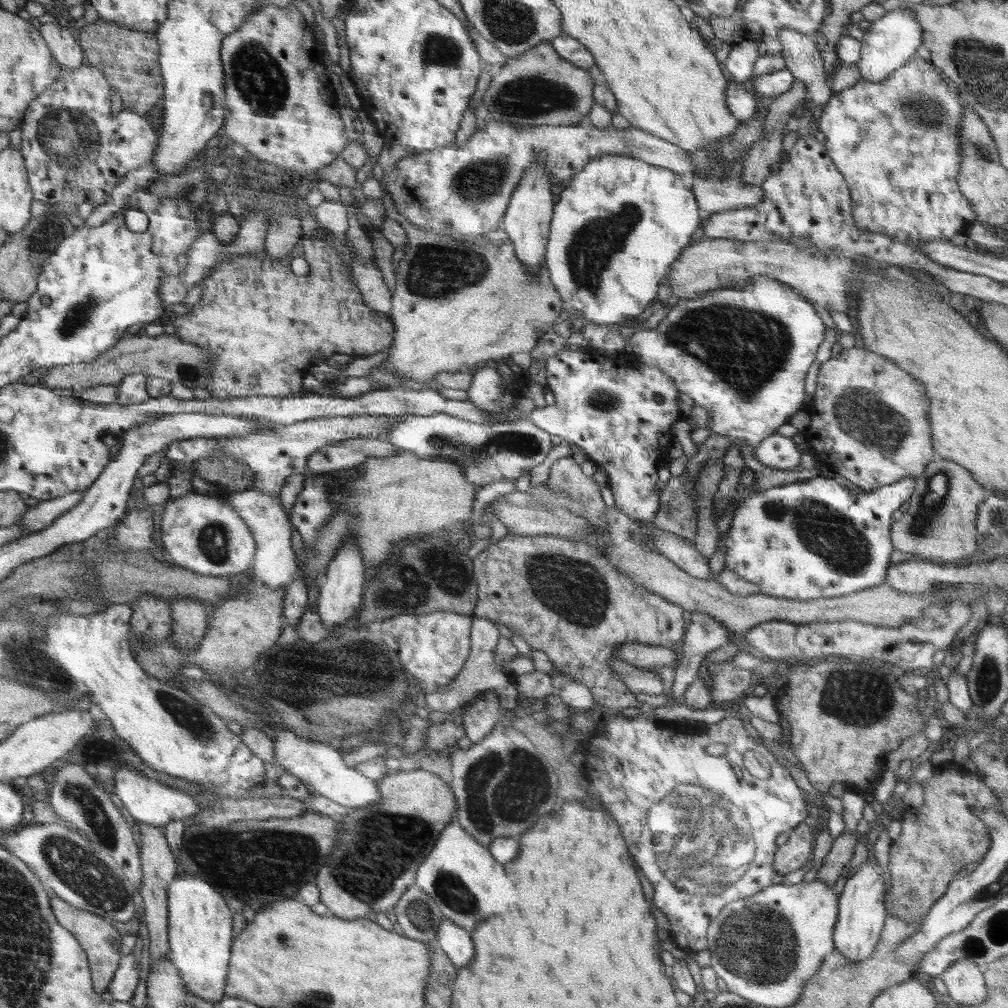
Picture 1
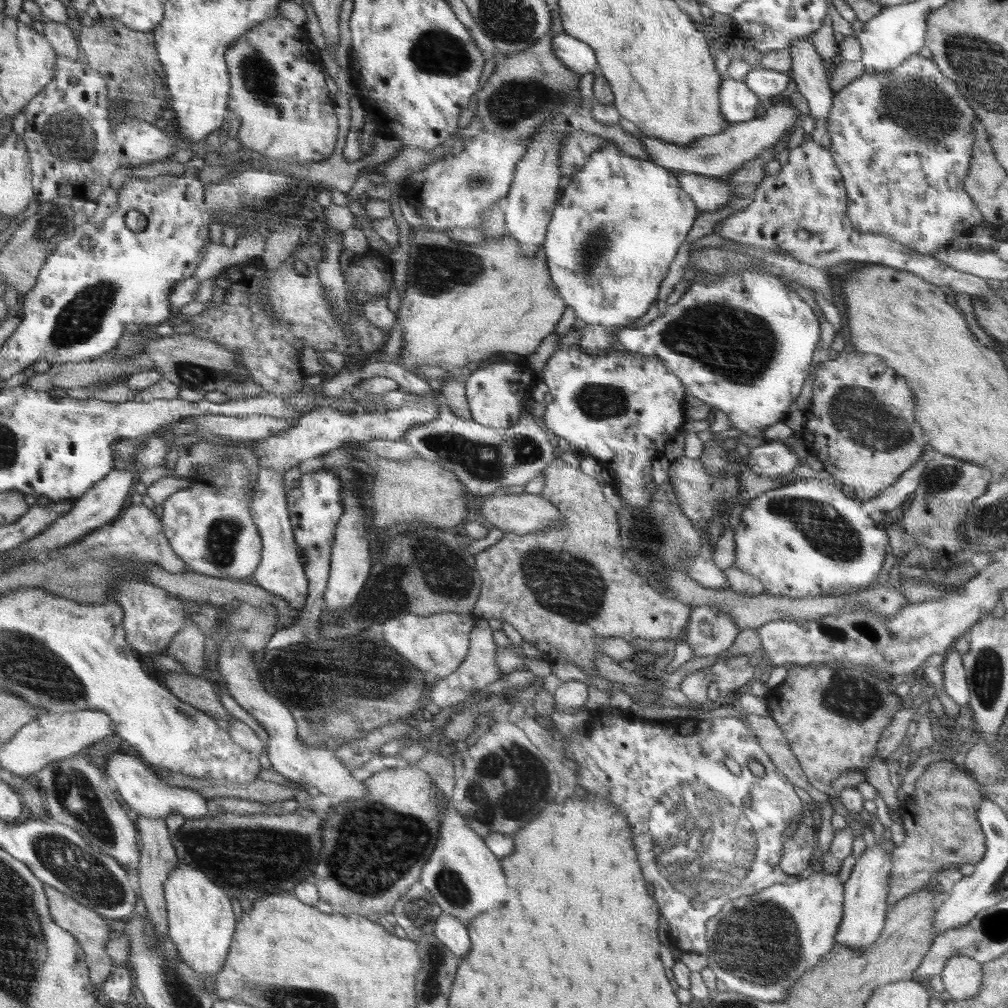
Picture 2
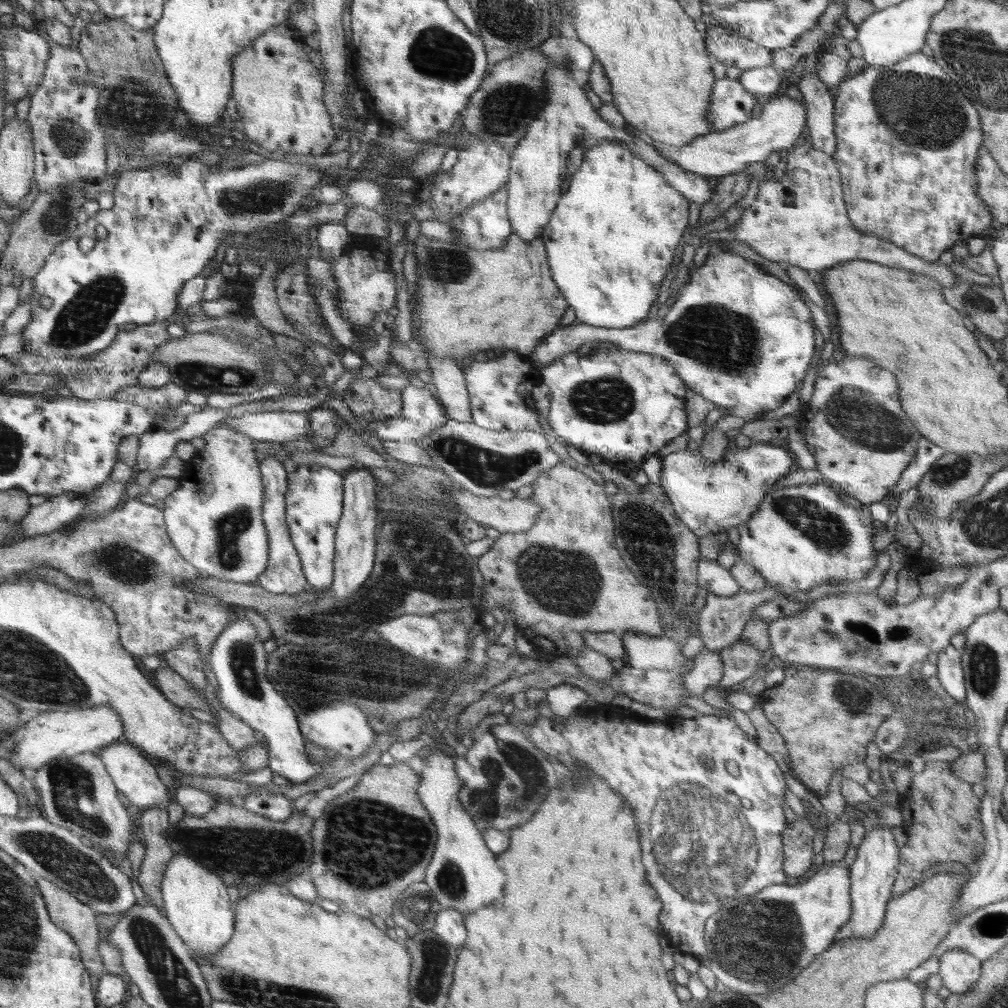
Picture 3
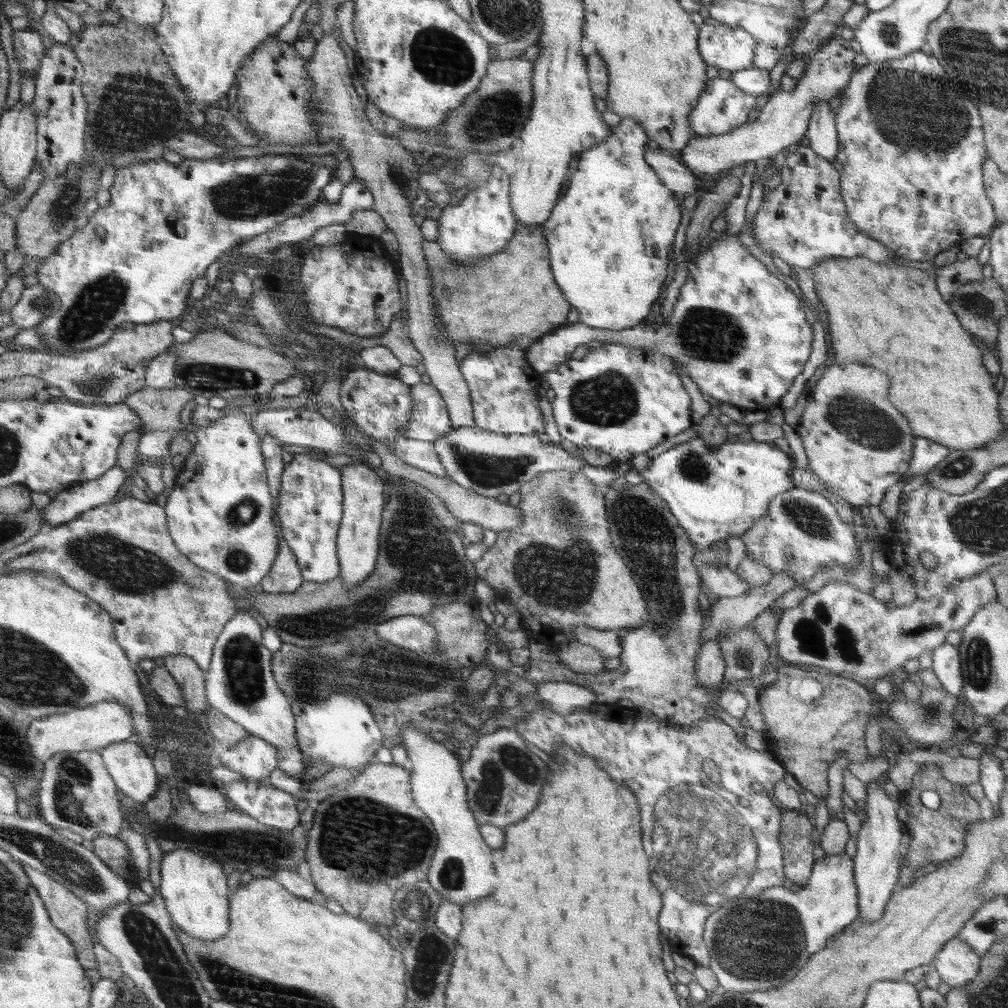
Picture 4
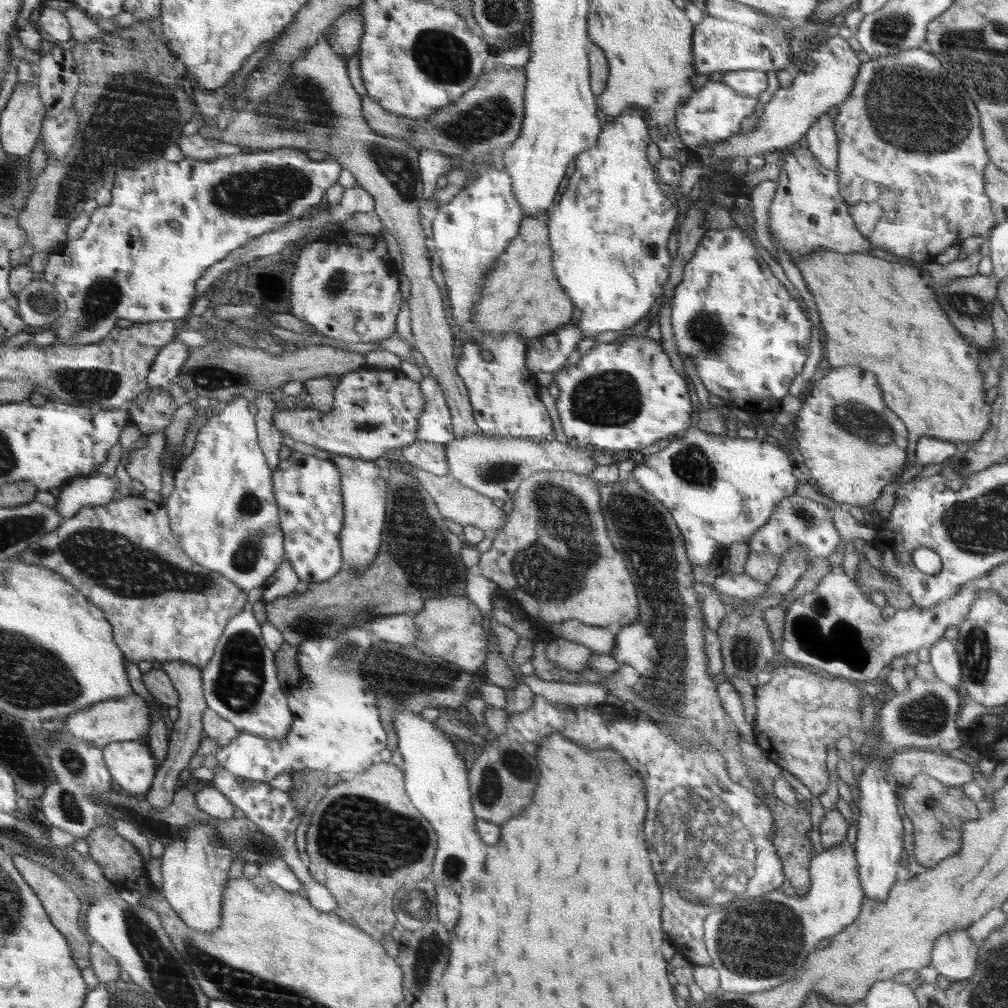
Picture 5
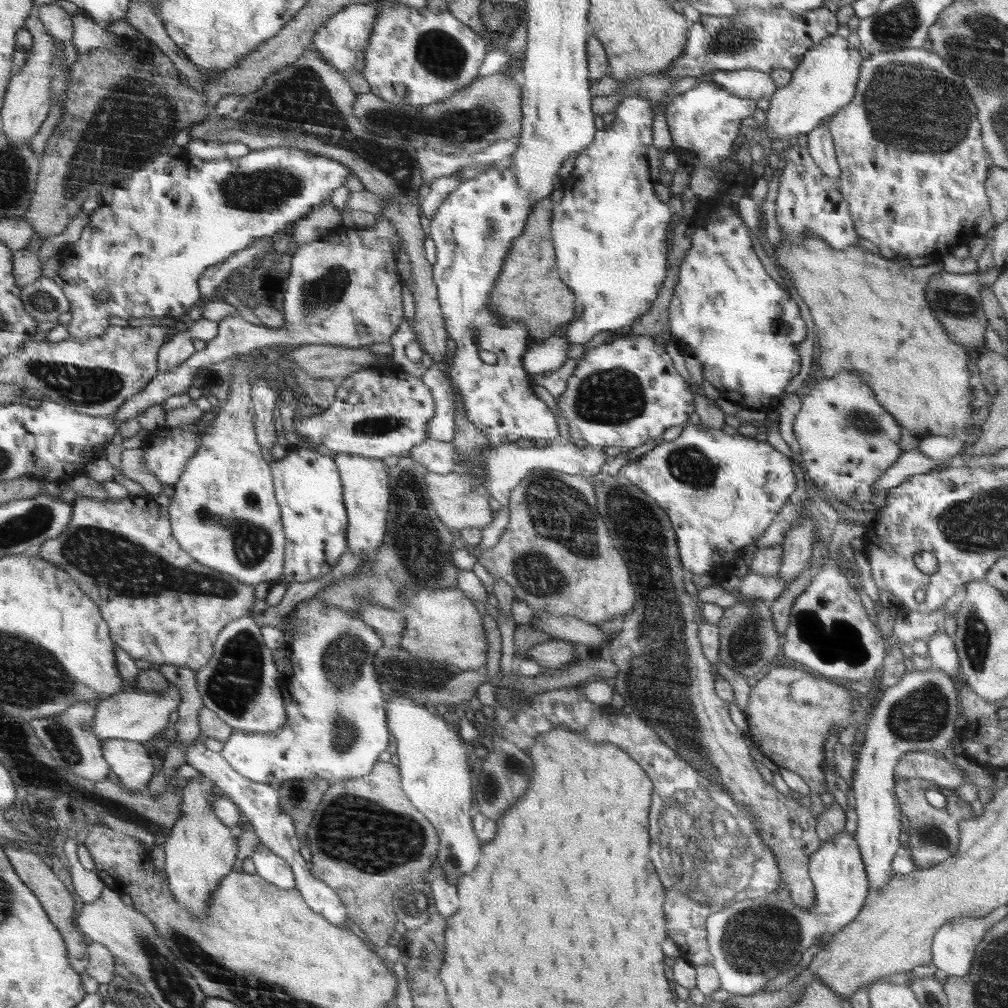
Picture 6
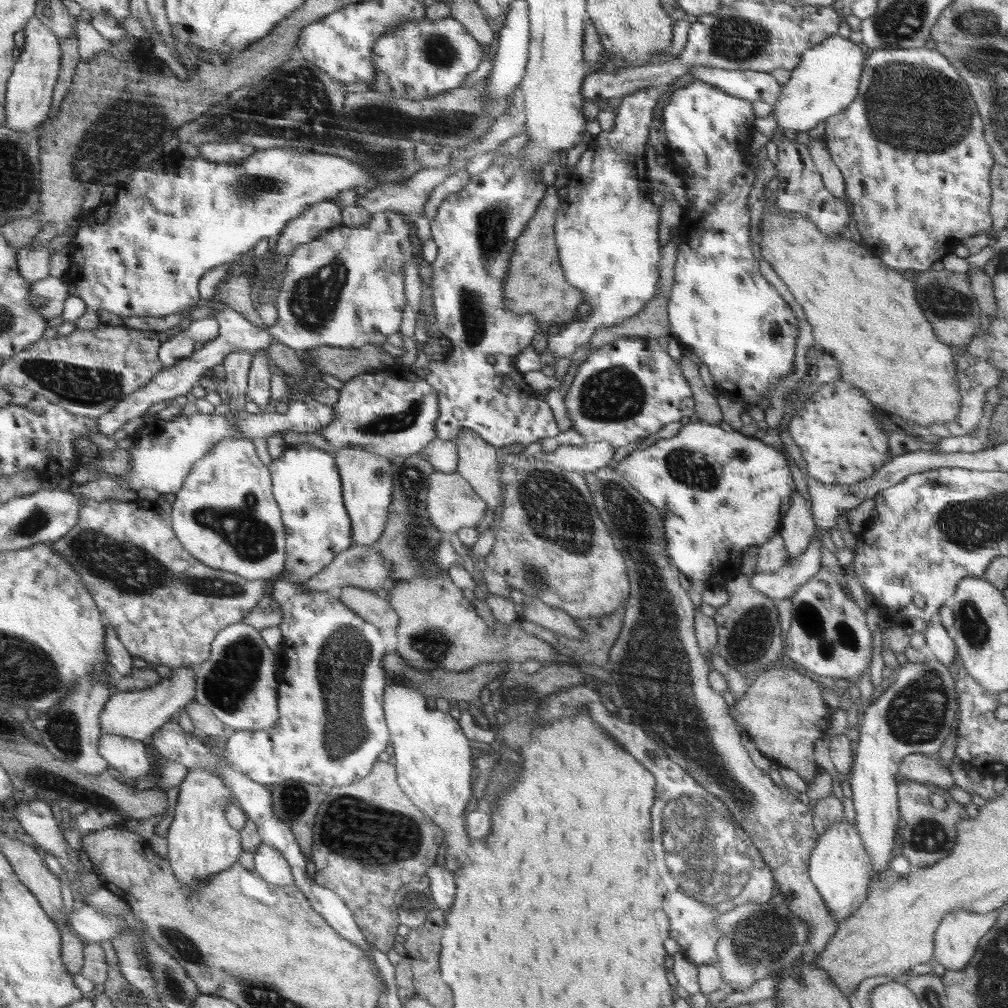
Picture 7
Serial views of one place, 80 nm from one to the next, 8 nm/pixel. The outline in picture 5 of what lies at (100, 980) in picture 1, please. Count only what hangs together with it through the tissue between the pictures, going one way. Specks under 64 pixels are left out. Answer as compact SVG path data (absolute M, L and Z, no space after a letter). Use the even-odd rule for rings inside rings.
M11 855L19 873L26 879L28 886L32 887L35 894L43 901L48 914L51 916L51 923L68 938L74 961L80 970L91 966L91 948L88 936L80 930L80 908L81 900L77 894L68 886L64 880L55 875L49 868L43 867L40 863L34 862L25 856Z

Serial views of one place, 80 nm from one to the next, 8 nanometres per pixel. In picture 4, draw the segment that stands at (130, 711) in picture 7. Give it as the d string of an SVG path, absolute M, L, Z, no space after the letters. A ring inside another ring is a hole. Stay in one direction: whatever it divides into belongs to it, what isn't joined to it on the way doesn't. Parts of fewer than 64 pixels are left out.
M116 701L98 702L68 713L33 720L29 724L26 740L30 745L30 756L42 762L59 752L98 751L98 748L106 748L115 742L128 741L136 736L130 710L122 704L116 704Z

